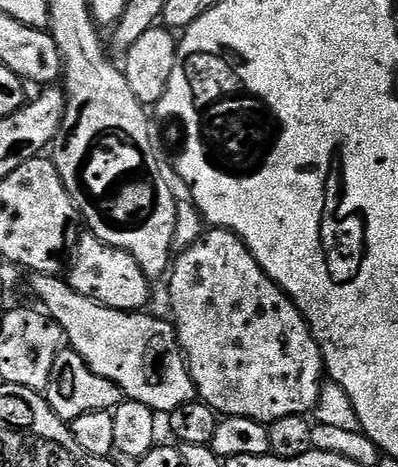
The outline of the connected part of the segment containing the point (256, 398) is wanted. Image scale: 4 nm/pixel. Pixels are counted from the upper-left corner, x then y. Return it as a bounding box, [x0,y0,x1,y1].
[168,228,326,424]

